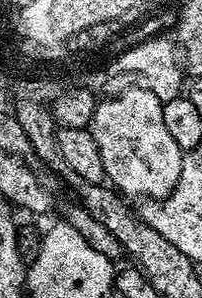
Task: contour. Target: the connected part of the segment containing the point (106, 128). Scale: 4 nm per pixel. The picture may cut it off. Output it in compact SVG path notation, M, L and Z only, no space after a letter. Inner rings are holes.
M125 89L122 93L98 100L88 130L95 143L99 143L99 155L103 159L108 184L126 198L164 199L175 183L179 183L185 162L183 151L163 123L163 102L151 91Z

